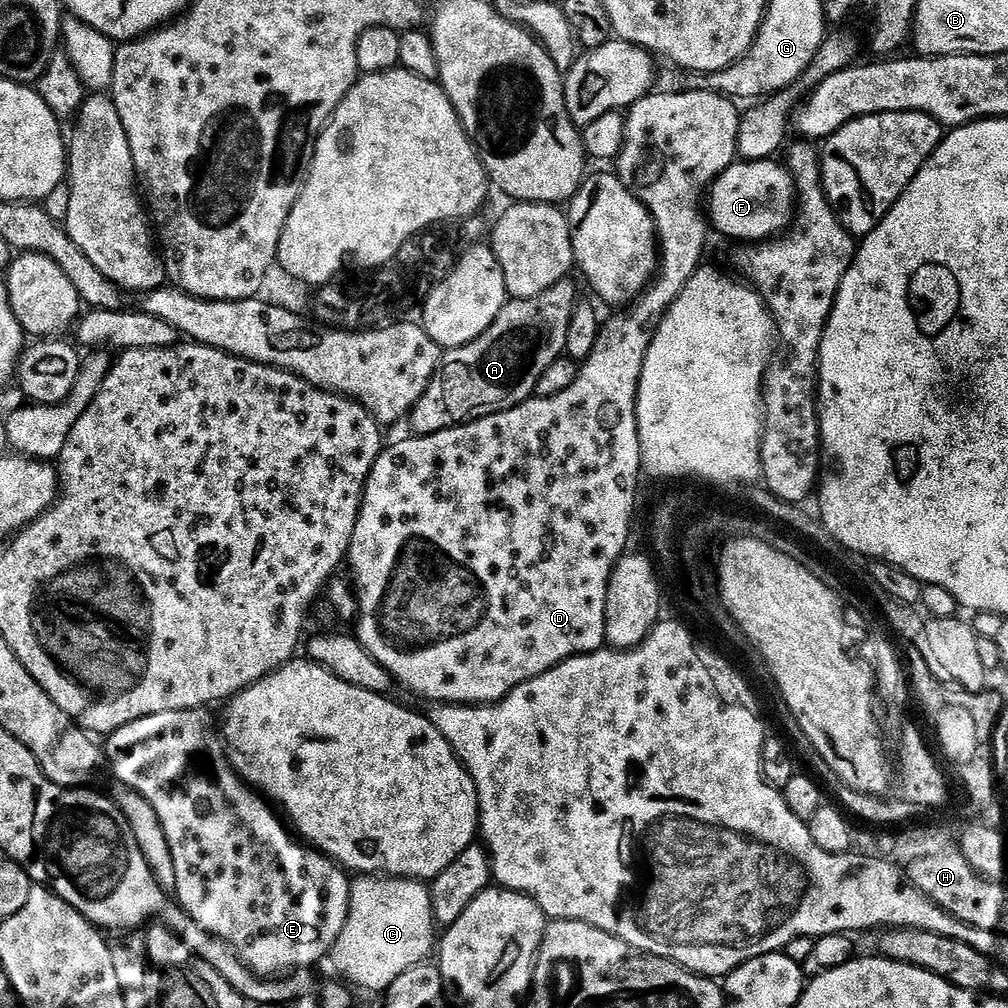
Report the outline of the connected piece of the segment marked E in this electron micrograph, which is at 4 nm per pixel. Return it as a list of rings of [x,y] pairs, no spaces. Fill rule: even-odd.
[[[193,710],[150,714],[146,718],[138,718],[138,722],[130,722],[122,726],[117,732],[107,737],[107,763],[109,765],[112,763],[113,772],[125,784],[123,786],[125,789],[137,792],[139,796],[146,798],[146,802],[150,802],[150,806],[154,806],[154,814],[158,814],[158,822],[162,822],[166,830],[166,838],[172,847],[174,862],[177,869],[180,869],[176,874],[175,899],[188,916],[194,918],[198,926],[202,926],[202,930],[206,930],[211,936],[216,936],[222,942],[229,944],[239,954],[241,962],[261,978],[280,978],[285,974],[315,969],[314,966],[319,960],[329,959],[332,948],[338,942],[338,934],[342,934],[342,926],[346,926],[348,907],[352,897],[349,873],[332,857],[325,856],[315,847],[297,839],[290,831],[289,825],[282,819],[281,813],[253,785],[240,779],[239,772],[232,767],[226,755],[225,745],[217,729],[216,732],[212,729],[212,720],[206,713],[207,711],[204,710]],[[184,867],[192,868],[192,872],[184,872]]]

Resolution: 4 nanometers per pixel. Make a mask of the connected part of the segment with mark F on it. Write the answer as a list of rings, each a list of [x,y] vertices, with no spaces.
[[[740,160],[731,164],[713,182],[706,196],[706,215],[711,227],[736,242],[771,240],[776,232],[776,196],[793,197],[796,183],[783,163],[770,160]]]

